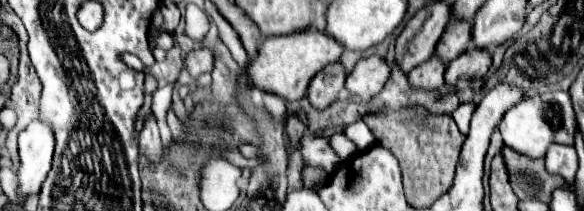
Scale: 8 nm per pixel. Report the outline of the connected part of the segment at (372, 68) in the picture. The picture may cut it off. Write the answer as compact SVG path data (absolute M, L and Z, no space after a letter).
M372 55L368 59L358 61L354 71L348 75L344 87L352 97L372 99L382 91L388 75L390 67L384 63L384 59Z

